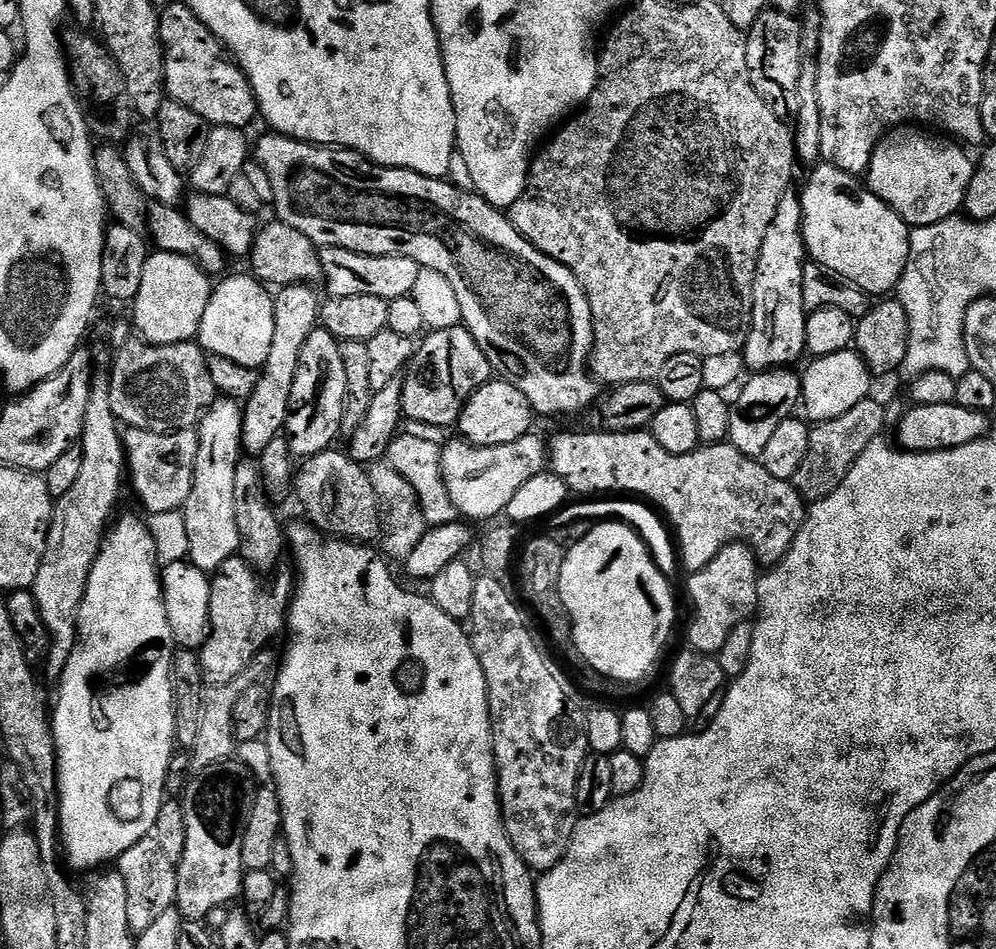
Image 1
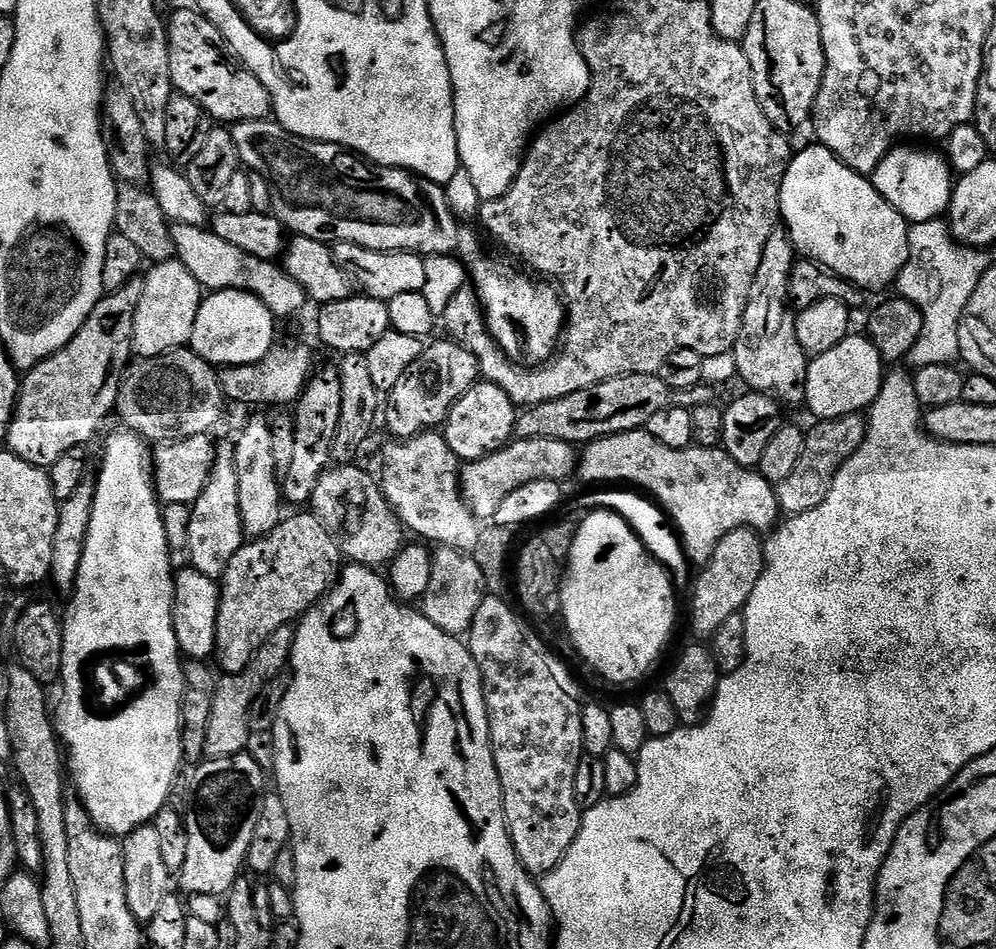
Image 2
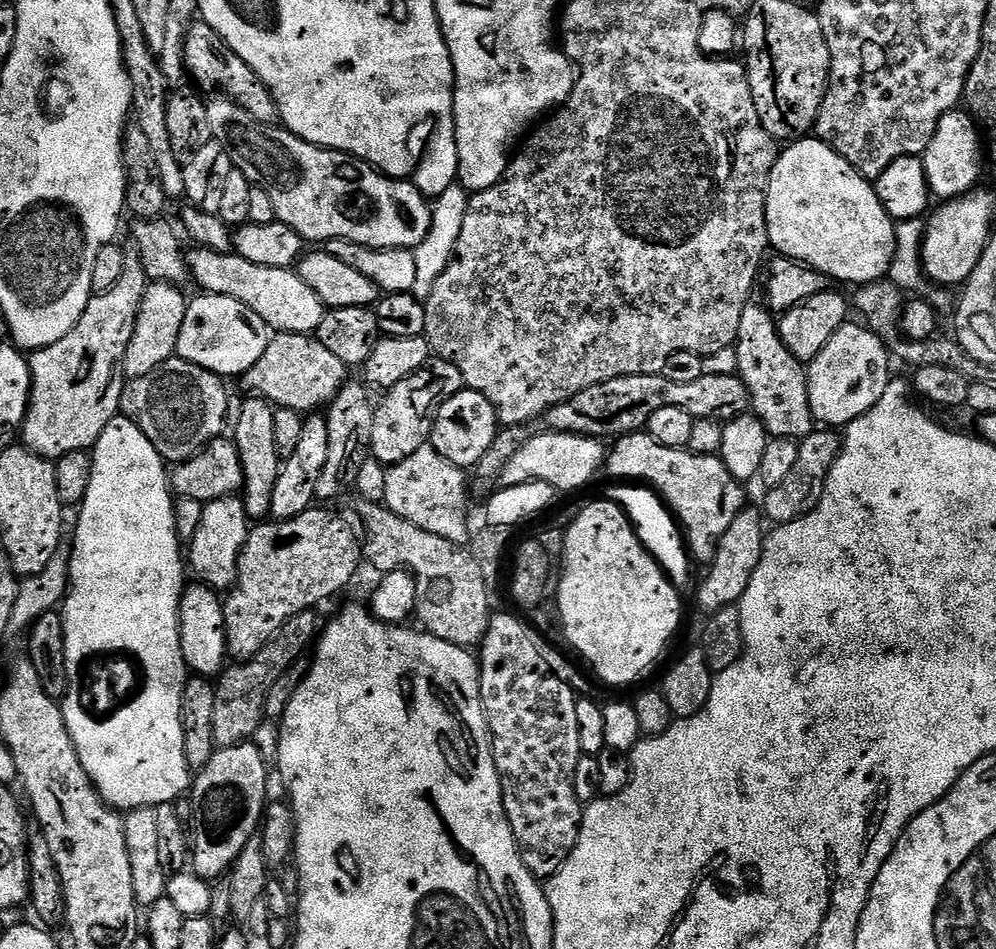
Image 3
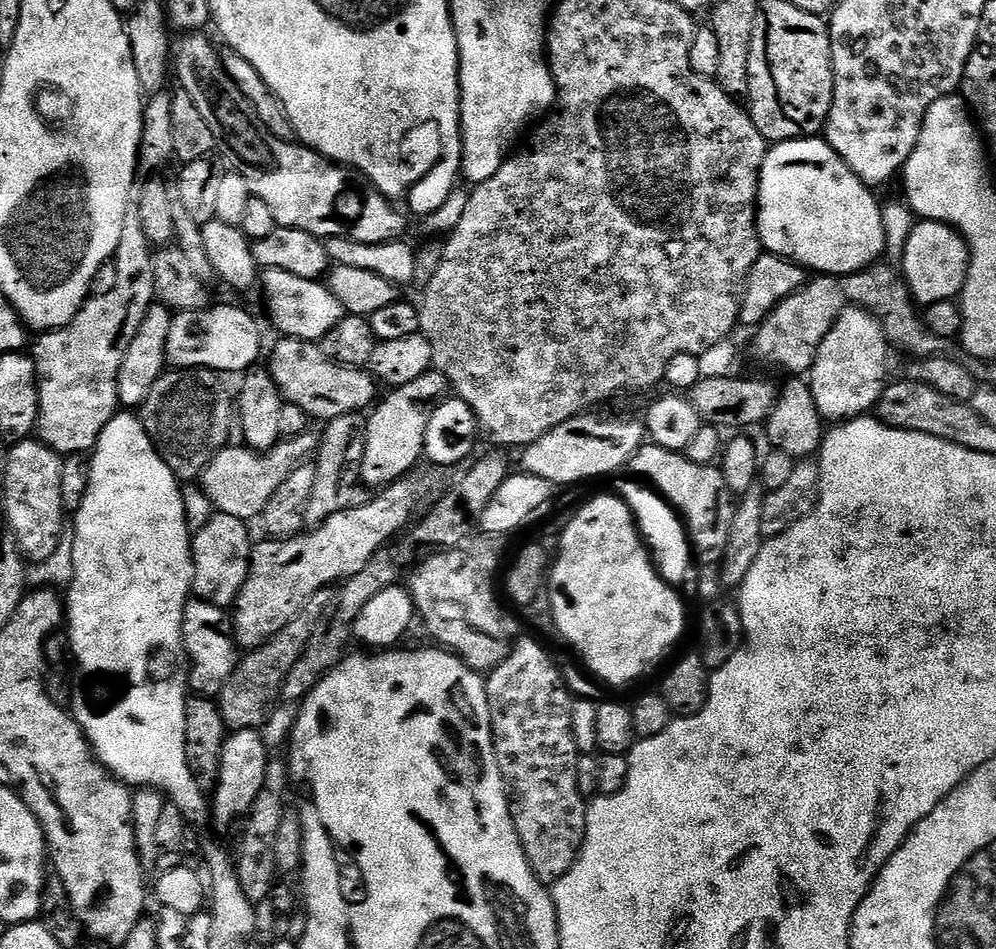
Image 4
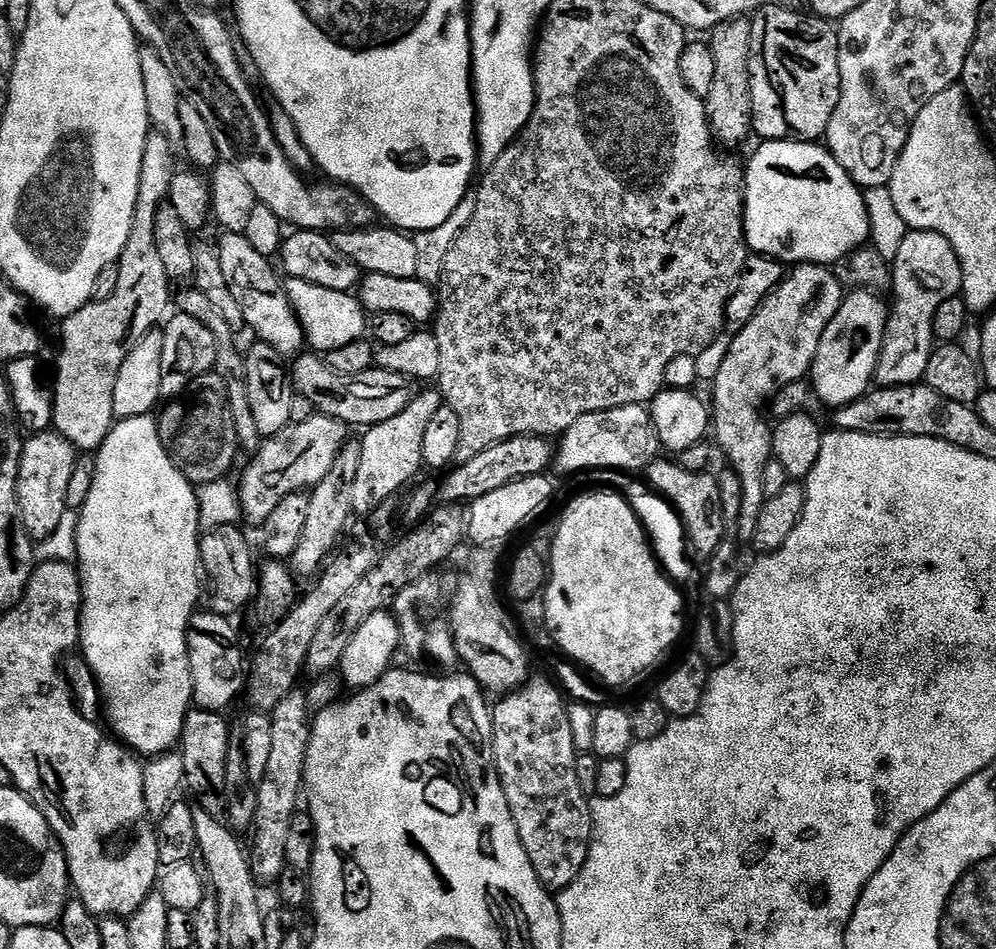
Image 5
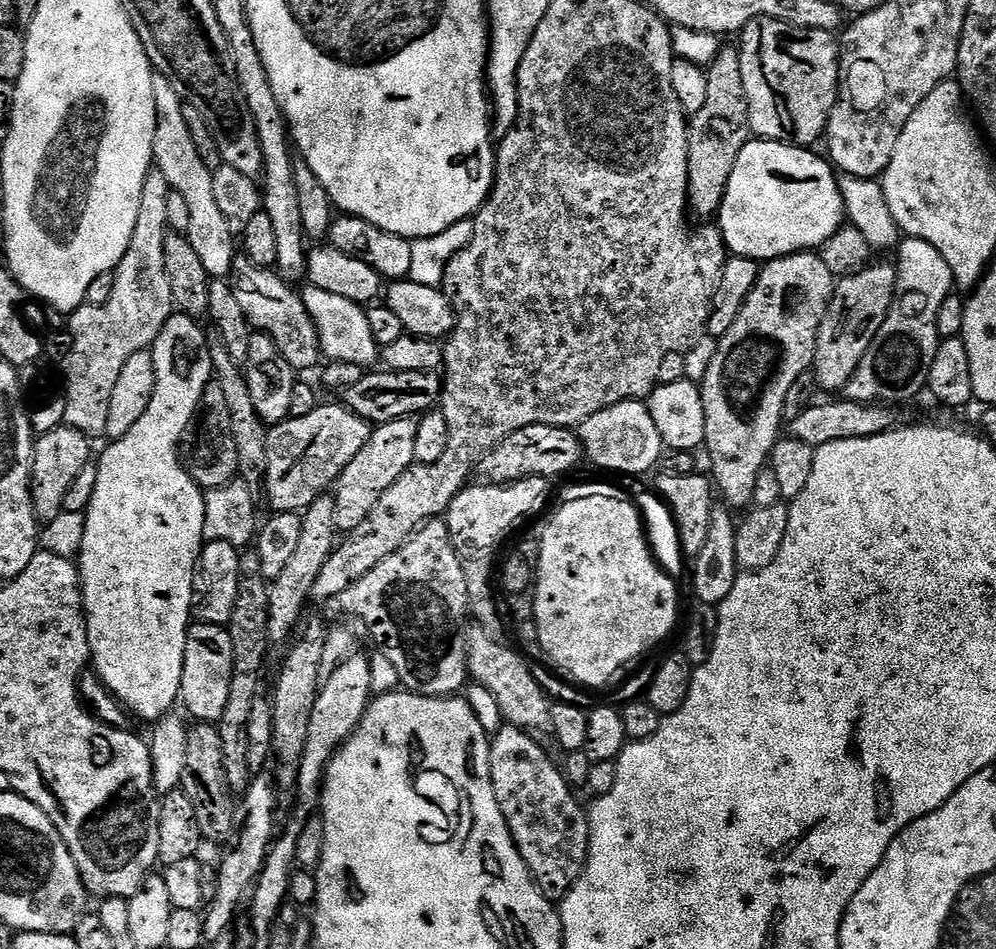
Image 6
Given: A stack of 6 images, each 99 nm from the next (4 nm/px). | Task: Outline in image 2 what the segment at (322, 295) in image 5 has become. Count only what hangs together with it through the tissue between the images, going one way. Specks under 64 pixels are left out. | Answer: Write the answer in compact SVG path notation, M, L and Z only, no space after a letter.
M172 224L171 229L172 241L176 247L175 259L180 260L182 266L186 266L186 270L190 270L190 274L194 274L194 278L200 283L201 289L207 290L209 293L225 292L226 290L248 292L250 295L260 299L270 309L273 316L277 318L292 316L295 312L302 311L304 304L306 305L304 291L284 273L279 263L263 260L262 258L254 258L254 254L246 254L246 250L238 250L238 246L218 238L218 234L208 226L199 228L198 226Z

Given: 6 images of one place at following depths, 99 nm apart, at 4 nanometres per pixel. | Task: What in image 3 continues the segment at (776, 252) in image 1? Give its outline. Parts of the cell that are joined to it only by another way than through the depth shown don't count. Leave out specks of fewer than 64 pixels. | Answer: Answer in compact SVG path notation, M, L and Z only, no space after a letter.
M748 303L746 310L742 310L742 322L738 322L734 345L738 358L736 370L748 391L751 411L766 426L769 437L799 442L814 431L808 370L805 361L794 358L786 342L782 342L777 317L763 303L756 303Z

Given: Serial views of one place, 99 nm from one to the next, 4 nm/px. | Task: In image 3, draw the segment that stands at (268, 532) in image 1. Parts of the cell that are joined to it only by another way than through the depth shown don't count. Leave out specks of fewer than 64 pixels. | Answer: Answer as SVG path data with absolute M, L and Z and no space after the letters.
M249 395L248 401L240 408L240 413L235 413L234 428L236 424L236 436L234 443L238 450L238 458L242 462L242 474L244 486L242 499L244 509L249 521L264 522L272 515L270 502L274 502L274 482L278 482L282 459L278 452L277 443L274 440L274 416L276 408L269 404L261 396Z

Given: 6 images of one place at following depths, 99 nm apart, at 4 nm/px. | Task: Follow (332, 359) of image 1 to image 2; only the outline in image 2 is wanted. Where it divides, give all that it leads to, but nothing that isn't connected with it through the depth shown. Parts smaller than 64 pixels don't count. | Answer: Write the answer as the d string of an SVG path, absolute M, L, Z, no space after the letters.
M324 368L321 372L319 369L308 381L304 393L294 405L294 459L291 461L290 470L282 479L282 499L285 505L307 505L311 501L318 478L332 460L338 414L342 414L342 382L337 369Z

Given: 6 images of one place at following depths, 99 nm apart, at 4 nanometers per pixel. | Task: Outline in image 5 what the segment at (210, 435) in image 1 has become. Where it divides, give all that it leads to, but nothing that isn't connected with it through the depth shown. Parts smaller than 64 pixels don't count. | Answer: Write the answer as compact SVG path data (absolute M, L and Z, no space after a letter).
M231 524L222 526L213 532L204 532L200 541L200 566L203 575L206 577L206 592L212 595L211 611L217 612L220 616L229 618L235 617L235 612L240 612L248 603L253 603L258 592L258 572L252 569L252 548L244 537L243 527Z

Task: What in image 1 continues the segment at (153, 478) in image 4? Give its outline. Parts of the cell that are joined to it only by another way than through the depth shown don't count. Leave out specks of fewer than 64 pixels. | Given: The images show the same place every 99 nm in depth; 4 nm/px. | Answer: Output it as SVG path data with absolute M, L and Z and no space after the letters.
M124 516L120 521L117 519L115 523L109 527L108 531L104 533L104 541L100 547L100 553L96 556L94 566L90 570L90 578L88 579L88 585L86 586L86 594L82 598L80 603L80 609L76 615L76 645L72 647L72 653L70 658L66 662L64 672L58 678L58 684L60 684L60 693L56 696L56 709L55 706L51 709L50 715L52 717L52 733L56 739L56 776L60 780L60 843L62 845L62 856L66 861L68 860L67 867L69 869L77 868L80 872L91 873L93 870L103 869L111 862L119 861L122 854L126 854L126 850L130 850L130 846L134 846L134 842L142 842L149 839L152 835L152 828L158 822L158 810L162 810L166 799L166 793L164 791L164 783L166 782L166 774L168 773L168 767L172 761L174 755L174 749L177 747L176 742L176 702L172 698L172 657L174 655L174 641L172 639L172 631L170 630L170 624L166 618L166 612L164 610L164 589L160 586L160 577L162 575L161 569L158 567L158 561L156 559L156 547L152 541L152 535L148 533L148 525L143 519L139 520L136 516Z

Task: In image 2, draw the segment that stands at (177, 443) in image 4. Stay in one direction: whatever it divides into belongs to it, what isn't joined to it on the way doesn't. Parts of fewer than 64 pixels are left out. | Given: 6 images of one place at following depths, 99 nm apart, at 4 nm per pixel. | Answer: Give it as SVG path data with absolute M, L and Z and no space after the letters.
M185 346L161 356L133 359L120 379L114 412L127 431L137 432L145 441L171 442L209 435L224 407L217 369Z

